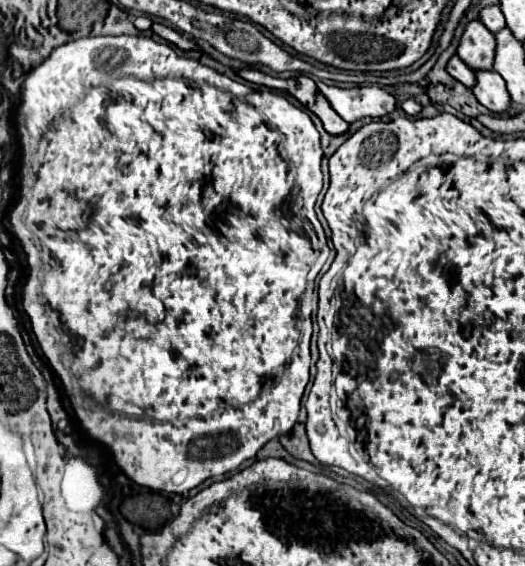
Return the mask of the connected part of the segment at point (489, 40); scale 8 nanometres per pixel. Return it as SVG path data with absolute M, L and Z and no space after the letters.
M472 21L466 25L466 31L460 39L458 57L472 67L474 71L492 71L494 69L494 55L496 55L496 39L482 23Z

